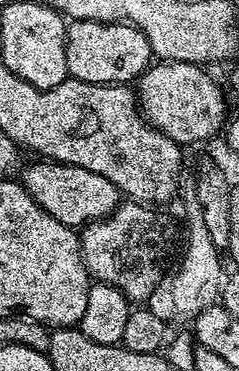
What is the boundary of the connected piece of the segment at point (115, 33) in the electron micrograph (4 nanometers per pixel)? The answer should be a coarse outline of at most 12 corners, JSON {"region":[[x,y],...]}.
{"region":[[71,21],[66,72],[130,84],[152,65],[127,22]]}

